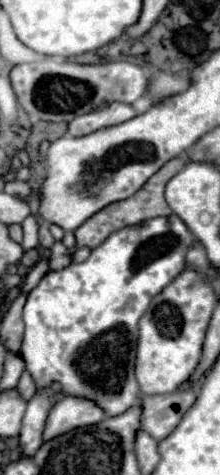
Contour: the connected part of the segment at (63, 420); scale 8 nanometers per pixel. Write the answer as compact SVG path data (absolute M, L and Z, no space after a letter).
M65 396L55 402L55 406L51 408L47 416L43 440L51 440L51 436L61 436L63 432L69 432L71 428L97 424L103 418L105 418L105 412L97 408L91 400Z

